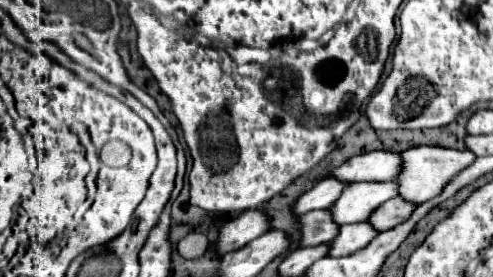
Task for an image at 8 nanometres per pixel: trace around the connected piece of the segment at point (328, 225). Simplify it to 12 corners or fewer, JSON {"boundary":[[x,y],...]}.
{"boundary":[[330,211],[298,217],[300,247],[330,243],[338,225]]}

